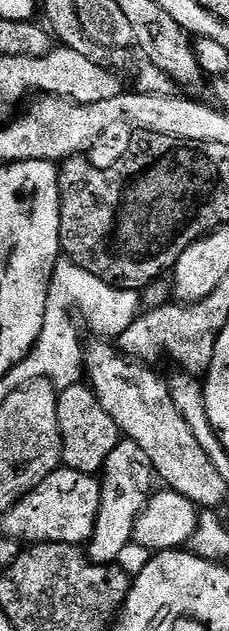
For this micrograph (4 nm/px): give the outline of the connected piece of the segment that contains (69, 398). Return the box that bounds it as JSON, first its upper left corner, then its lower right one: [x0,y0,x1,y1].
[57,384,121,475]

